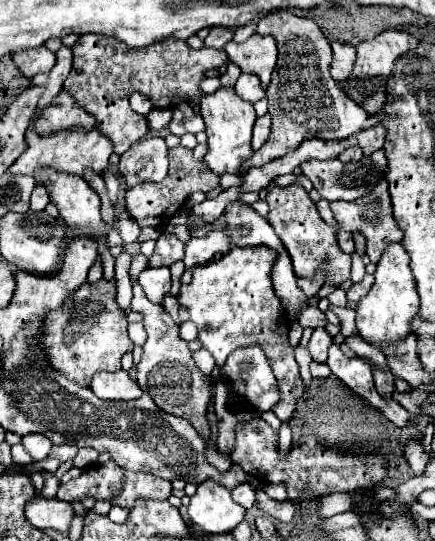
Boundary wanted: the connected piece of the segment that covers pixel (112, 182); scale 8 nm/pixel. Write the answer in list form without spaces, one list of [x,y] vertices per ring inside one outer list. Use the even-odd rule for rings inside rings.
[[[107,170],[107,172],[103,172],[103,180],[105,180],[105,188],[107,188],[107,196],[109,196],[111,204],[117,206],[117,202],[119,202],[119,192],[121,192],[121,178]]]

